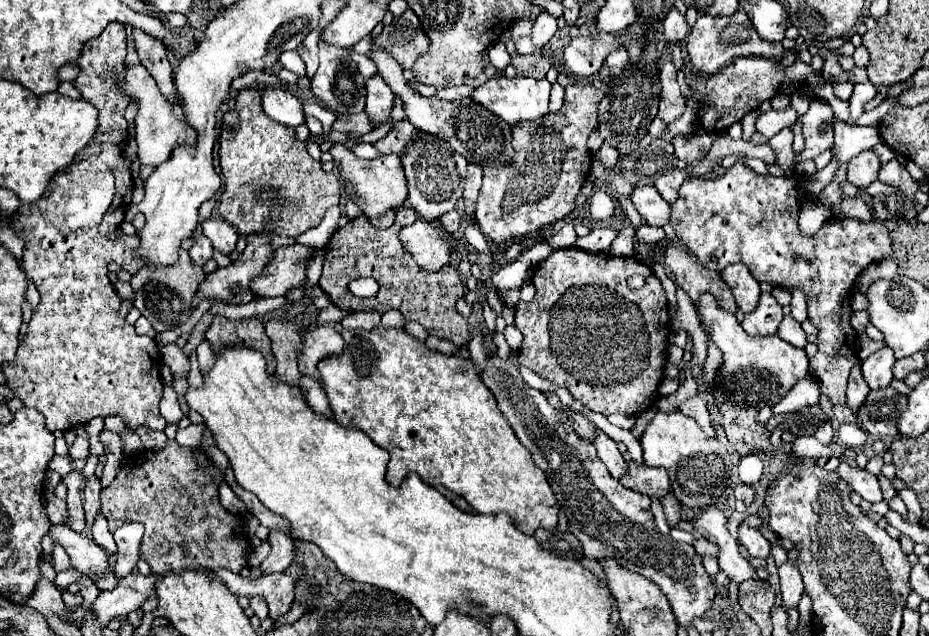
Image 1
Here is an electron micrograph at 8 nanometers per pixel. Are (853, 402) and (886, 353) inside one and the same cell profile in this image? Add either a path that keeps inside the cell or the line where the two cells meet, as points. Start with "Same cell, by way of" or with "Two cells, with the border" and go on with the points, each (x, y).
Two cells, with the border (860, 366), (862, 368), (862, 373), (865, 377), (866, 383), (869, 385), (869, 388), (871, 388), (871, 391)

